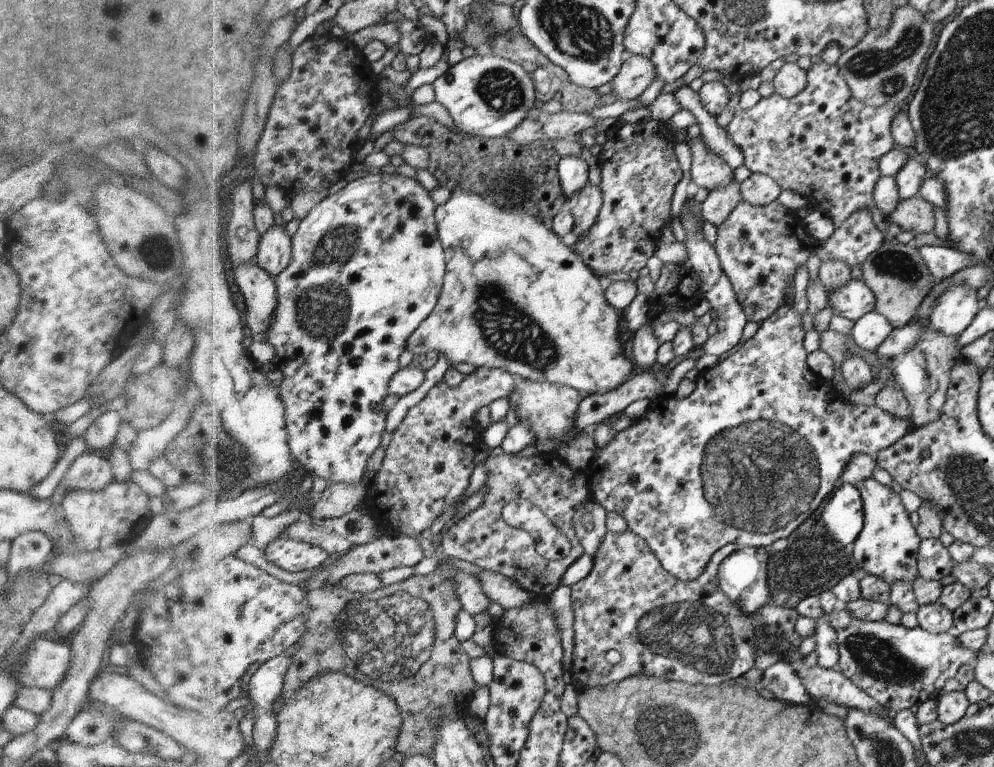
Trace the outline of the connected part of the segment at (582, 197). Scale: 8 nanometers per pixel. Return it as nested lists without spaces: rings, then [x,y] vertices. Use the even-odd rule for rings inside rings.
[[[588,183],[584,186],[584,190],[572,194],[566,200],[566,207],[574,218],[571,232],[573,240],[586,236],[592,230],[603,208],[603,199],[604,193],[600,192],[600,187]]]

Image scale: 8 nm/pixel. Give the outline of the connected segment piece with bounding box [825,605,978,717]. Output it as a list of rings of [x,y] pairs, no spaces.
[[[843,605],[825,617],[838,637],[840,672],[883,706],[891,717],[927,700],[938,701],[948,692],[965,691],[975,680],[978,654],[962,648],[953,631],[932,634],[920,627],[908,629],[887,621],[860,620]]]

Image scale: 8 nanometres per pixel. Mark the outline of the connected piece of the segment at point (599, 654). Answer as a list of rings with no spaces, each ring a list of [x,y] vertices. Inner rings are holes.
[[[627,529],[620,534],[607,532],[594,556],[592,570],[586,578],[572,586],[571,599],[574,611],[574,659],[569,672],[573,675],[572,684],[579,691],[595,686],[607,686],[609,683],[622,683],[631,676],[641,675],[660,677],[670,681],[682,681],[690,684],[714,685],[714,660],[716,660],[716,678],[724,682],[726,678],[734,680],[748,672],[754,666],[754,642],[748,644],[748,638],[754,638],[754,628],[750,618],[726,596],[719,585],[719,567],[727,556],[738,551],[739,544],[732,543],[720,548],[704,568],[698,579],[682,581],[669,573],[662,561],[648,548],[647,540]],[[610,650],[620,654],[620,662],[608,663],[606,654]]]

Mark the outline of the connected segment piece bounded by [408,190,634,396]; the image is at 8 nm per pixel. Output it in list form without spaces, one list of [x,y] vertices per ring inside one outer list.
[[[454,190],[449,201],[438,207],[437,220],[440,238],[447,249],[448,274],[438,307],[432,312],[432,316],[424,320],[422,326],[412,334],[408,349],[413,354],[419,354],[421,357],[424,354],[438,352],[446,354],[451,366],[466,362],[475,368],[500,368],[526,380],[570,386],[577,391],[584,392],[586,396],[606,394],[606,392],[620,388],[626,378],[630,380],[628,374],[632,372],[634,362],[628,362],[624,358],[625,354],[622,354],[620,350],[622,340],[618,340],[618,320],[616,320],[614,307],[607,301],[607,298],[604,298],[604,290],[600,288],[598,278],[592,276],[590,268],[572,252],[572,248],[566,248],[566,244],[550,228],[546,228],[543,221],[530,214],[520,214],[516,210],[504,210],[496,204],[490,204],[482,198],[481,194],[476,194],[472,190]]]

